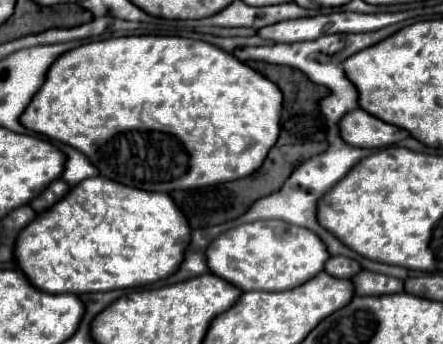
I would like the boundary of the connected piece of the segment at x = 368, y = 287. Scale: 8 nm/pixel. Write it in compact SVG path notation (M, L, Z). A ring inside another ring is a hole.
M359 271L351 277L355 295L385 295L385 293L401 293L403 281L371 271Z

